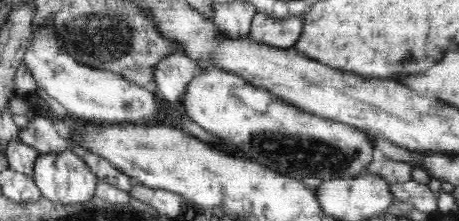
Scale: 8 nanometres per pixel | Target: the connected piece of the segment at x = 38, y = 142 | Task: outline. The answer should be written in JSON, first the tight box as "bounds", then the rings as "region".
{"bounds":[18,114,69,154],"region":[[[34,114],[25,128],[18,129],[18,137],[23,144],[32,146],[40,154],[63,152],[69,148],[50,117],[43,114]]]}

